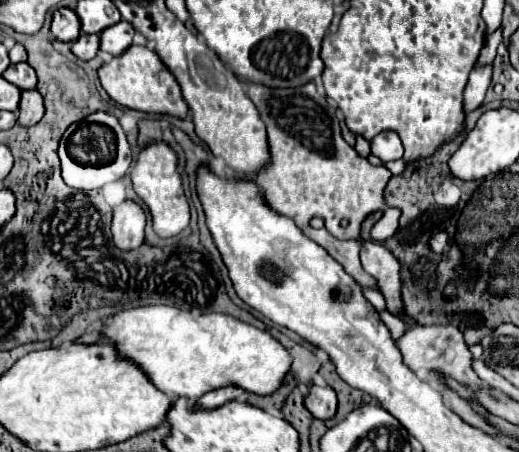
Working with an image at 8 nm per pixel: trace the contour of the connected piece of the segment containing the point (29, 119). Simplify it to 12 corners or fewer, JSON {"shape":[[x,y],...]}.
{"shape":[[24,90],[18,124],[34,126],[44,116],[38,90]]}

